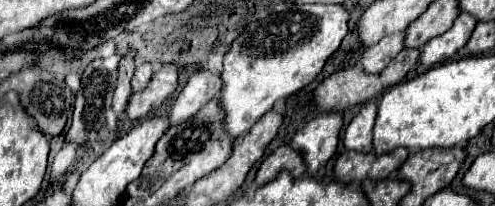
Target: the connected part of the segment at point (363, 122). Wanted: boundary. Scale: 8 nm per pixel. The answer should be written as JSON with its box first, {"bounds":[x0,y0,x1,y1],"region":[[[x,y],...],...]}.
{"bounds":[343,101,377,153],"region":[[[371,101],[361,107],[361,111],[353,117],[353,121],[345,129],[345,135],[343,135],[345,149],[353,149],[361,153],[371,151],[371,129],[375,123],[375,113],[377,113],[377,107]]]}

